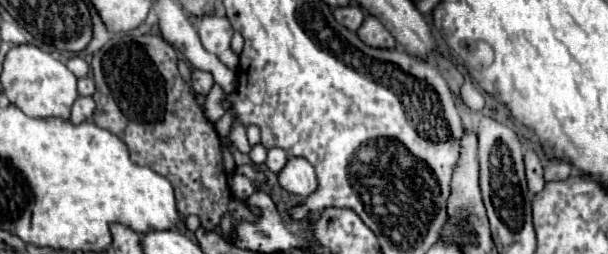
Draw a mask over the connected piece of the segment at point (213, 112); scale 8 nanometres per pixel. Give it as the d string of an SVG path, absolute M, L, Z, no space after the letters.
M214 85L214 89L206 95L206 103L204 103L206 115L208 115L208 119L214 121L214 123L224 115L224 109L222 109L222 99L224 99L224 95L226 95L226 93L224 93L218 85Z

